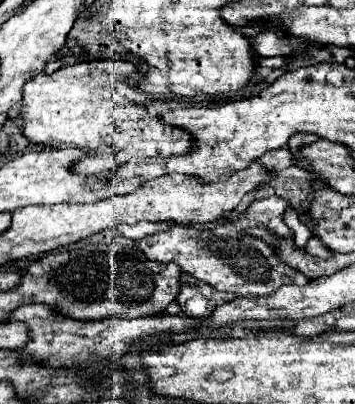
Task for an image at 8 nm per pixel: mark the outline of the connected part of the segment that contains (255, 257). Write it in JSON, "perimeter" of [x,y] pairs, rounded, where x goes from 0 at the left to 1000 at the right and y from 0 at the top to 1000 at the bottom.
{"perimeter":[[[749,488],[721,493],[699,507],[693,522],[625,537],[631,552],[614,552],[603,567],[552,567],[552,562],[513,562],[496,557],[473,572],[451,572],[434,582],[411,582],[383,597],[383,611],[406,621],[423,646],[445,651],[496,651],[518,676],[546,681],[552,691],[597,705],[614,720],[665,725],[670,735],[693,730],[755,730],[772,725],[794,705],[862,705],[873,691],[817,666],[800,646],[789,646],[772,626],[766,606],[749,606],[732,587],[715,587],[704,572],[710,562],[744,562],[772,587],[828,592],[828,572],[800,552],[800,527],[823,517],[811,498],[794,488]]]}

